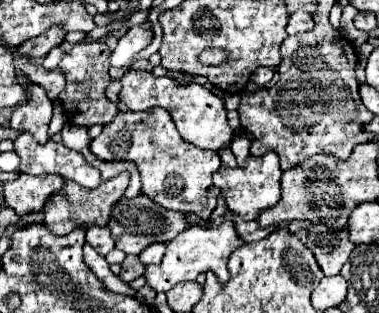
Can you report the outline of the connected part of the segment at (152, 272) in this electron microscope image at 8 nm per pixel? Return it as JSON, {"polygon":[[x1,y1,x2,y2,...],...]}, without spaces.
{"polygon":[[232,220,222,222,218,228,204,228,204,226,192,226,190,230,182,232,182,236,176,236,170,244,166,244,166,254,162,258,162,264,158,266,146,266,146,280,148,286,152,286,156,292,168,292,178,282,196,280,202,272,214,272,220,282,228,280,228,258,234,250,244,246,244,240,238,236,236,226]]}

